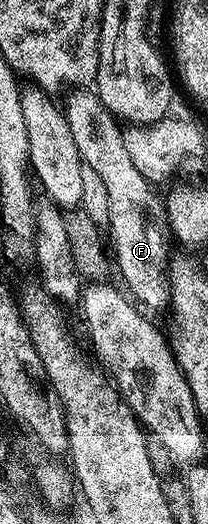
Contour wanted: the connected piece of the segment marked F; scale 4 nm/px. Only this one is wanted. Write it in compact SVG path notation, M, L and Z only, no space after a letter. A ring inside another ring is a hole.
M77 90L70 96L73 97L70 98L69 105L64 105L63 111L71 126L71 134L75 137L75 146L79 146L82 161L100 175L100 179L107 190L107 202L103 207L103 212L109 215L107 240L111 245L112 255L115 257L116 271L118 273L121 271L128 295L142 309L150 310L149 308L165 307L168 309L171 304L171 255L169 256L171 233L169 231L169 219L165 213L165 201L160 195L157 197L153 193L156 192L154 185L150 184L143 174L139 174L138 167L134 165L130 152L126 149L122 125L117 117L107 110L107 106L103 106L103 102L98 98L96 91Z

